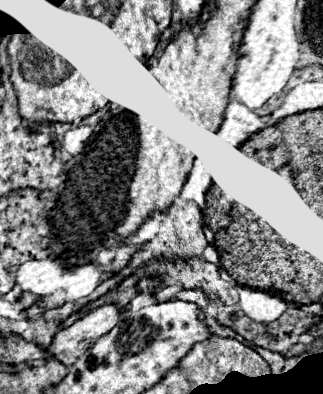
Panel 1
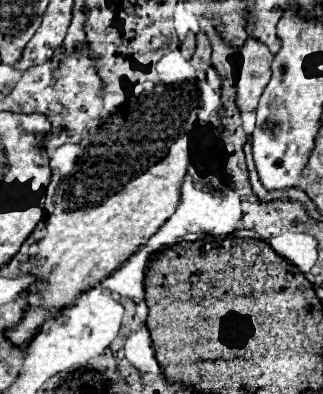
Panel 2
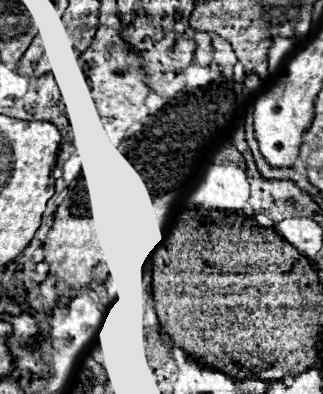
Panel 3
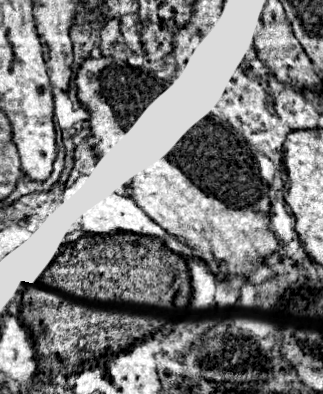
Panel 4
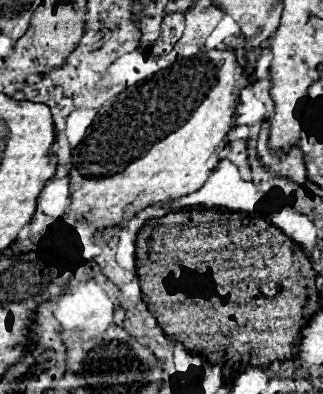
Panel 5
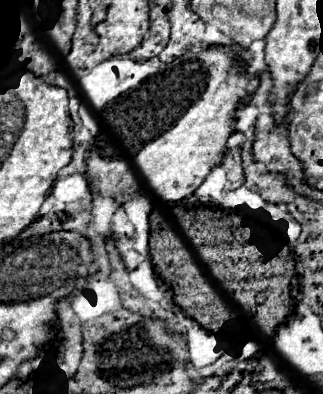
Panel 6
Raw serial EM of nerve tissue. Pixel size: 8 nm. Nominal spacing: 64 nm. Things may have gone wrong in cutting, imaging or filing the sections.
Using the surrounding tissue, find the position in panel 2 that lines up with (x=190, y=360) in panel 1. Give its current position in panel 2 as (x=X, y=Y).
(x=319, y=167)

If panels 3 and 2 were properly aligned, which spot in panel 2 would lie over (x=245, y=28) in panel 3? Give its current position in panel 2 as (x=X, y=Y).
(x=221, y=20)

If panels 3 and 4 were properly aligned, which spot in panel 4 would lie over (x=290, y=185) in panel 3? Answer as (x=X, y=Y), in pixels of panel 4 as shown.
(x=25, y=204)

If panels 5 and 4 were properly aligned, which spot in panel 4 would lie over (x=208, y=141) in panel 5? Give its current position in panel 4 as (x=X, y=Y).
(x=100, y=142)

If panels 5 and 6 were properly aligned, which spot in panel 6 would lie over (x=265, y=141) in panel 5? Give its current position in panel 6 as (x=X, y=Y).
(x=252, y=151)

